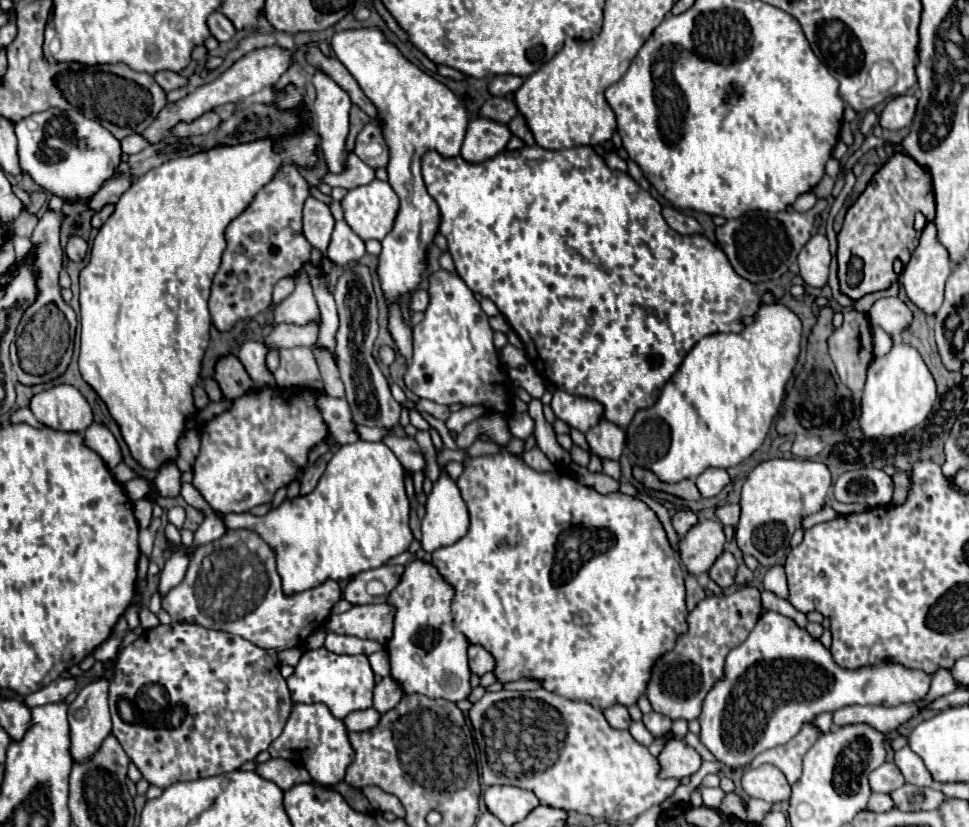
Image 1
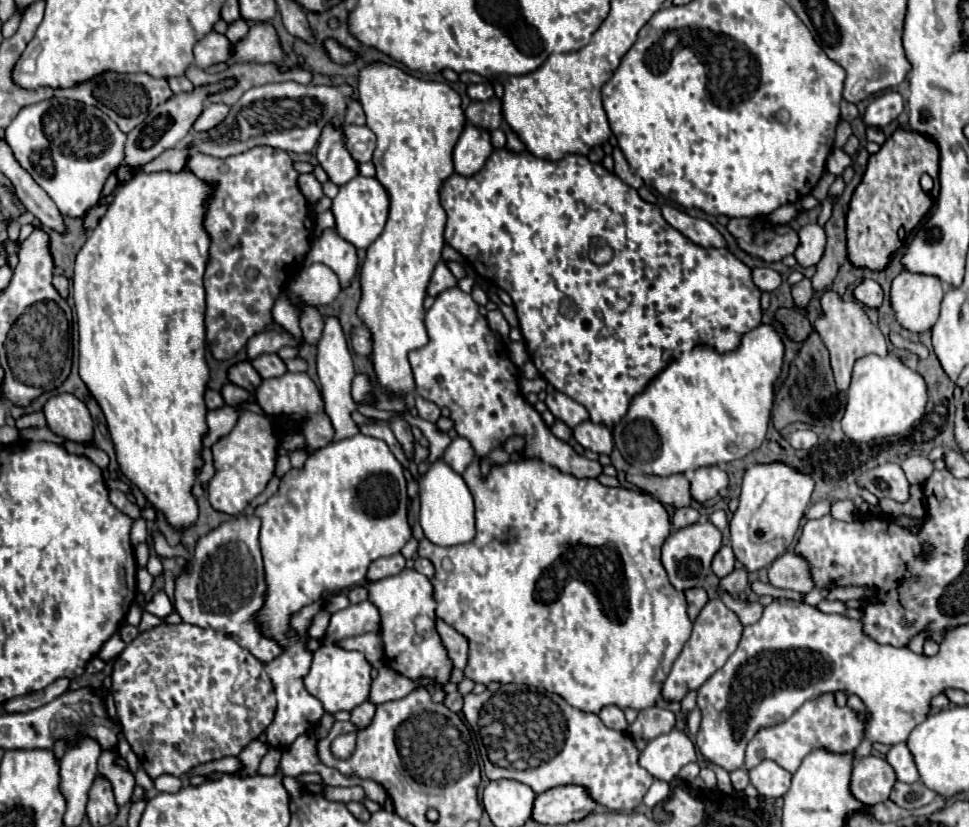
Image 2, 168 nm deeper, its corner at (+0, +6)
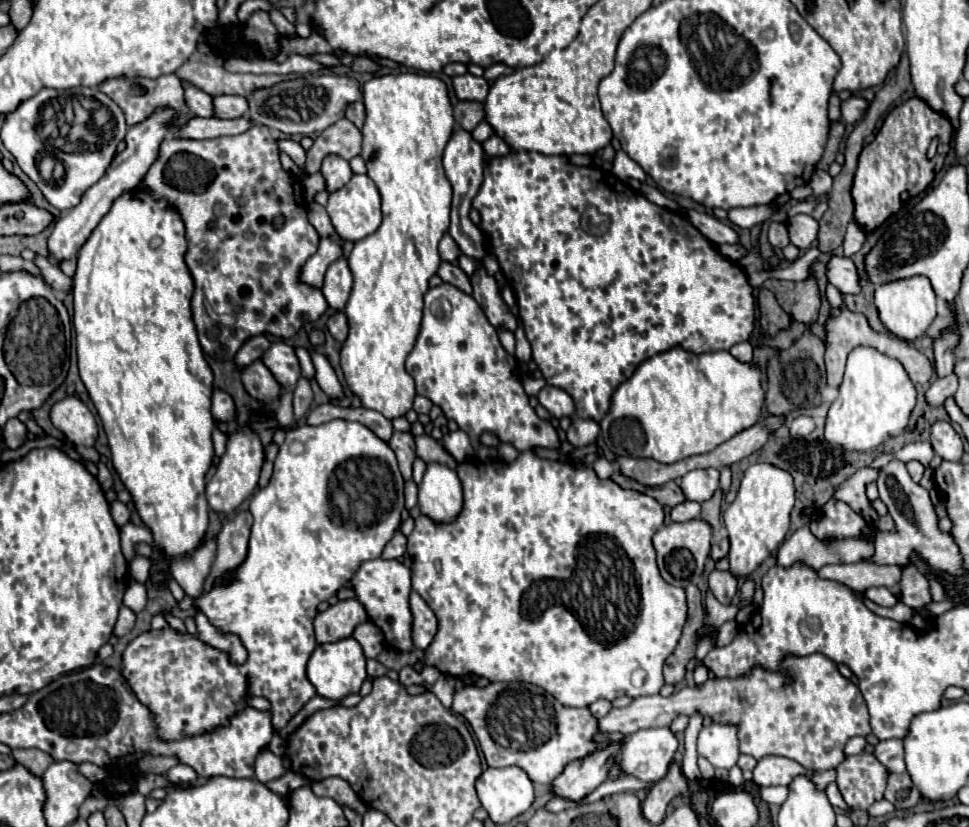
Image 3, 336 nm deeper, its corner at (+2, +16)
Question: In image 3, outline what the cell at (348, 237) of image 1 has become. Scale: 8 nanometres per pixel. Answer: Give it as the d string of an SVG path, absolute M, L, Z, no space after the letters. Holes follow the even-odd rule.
M341 256L329 266L321 292L327 298L331 308L343 310L349 300L351 288L353 288L353 276L351 276L349 264L347 264L347 258Z

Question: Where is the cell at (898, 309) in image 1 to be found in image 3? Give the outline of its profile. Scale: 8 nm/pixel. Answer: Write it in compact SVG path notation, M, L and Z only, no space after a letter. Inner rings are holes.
M831 256L829 266L827 266L827 278L843 294L859 294L861 292L859 274L857 274L857 268L855 268L851 258Z

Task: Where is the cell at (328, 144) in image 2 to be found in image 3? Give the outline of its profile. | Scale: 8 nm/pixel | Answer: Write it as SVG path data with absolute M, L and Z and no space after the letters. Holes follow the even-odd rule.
M325 156L321 174L327 180L327 192L333 192L333 190L345 186L353 176L349 162L341 160L341 156Z

